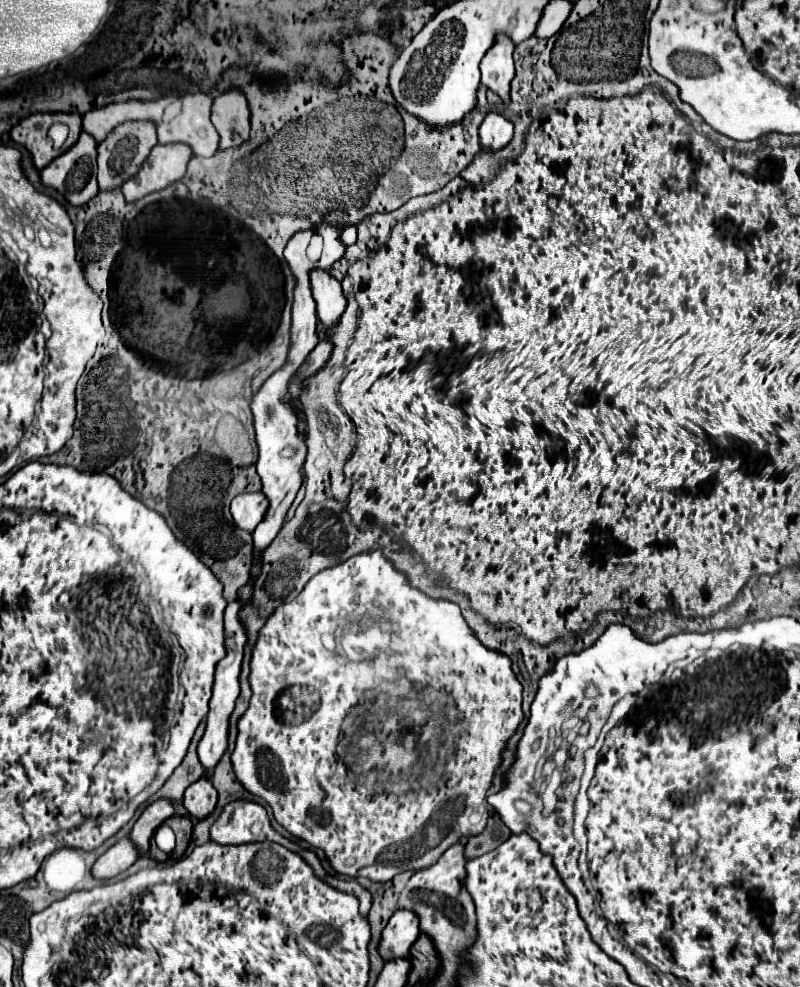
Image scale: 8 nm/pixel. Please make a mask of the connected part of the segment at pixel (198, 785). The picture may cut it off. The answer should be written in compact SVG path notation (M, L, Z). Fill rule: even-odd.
M207 778L193 782L185 790L183 806L187 808L189 816L197 822L207 818L207 814L211 814L215 810L215 804L217 804L217 790L213 788L213 784Z

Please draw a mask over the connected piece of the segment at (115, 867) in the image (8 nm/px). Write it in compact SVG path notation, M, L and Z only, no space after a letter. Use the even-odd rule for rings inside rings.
M125 838L97 858L97 862L91 868L91 874L97 880L111 880L117 874L125 872L137 858L139 858L139 852L131 844L131 840Z

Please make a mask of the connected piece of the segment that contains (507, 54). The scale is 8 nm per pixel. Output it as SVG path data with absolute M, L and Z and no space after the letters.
M499 38L499 42L491 46L491 50L485 54L481 62L481 84L495 92L503 102L511 102L509 90L513 78L513 46L511 42L507 42L507 38Z

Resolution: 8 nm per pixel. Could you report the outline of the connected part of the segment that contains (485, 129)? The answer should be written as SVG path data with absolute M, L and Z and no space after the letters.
M487 114L487 118L479 126L479 136L483 152L497 152L511 142L513 124L501 114Z

